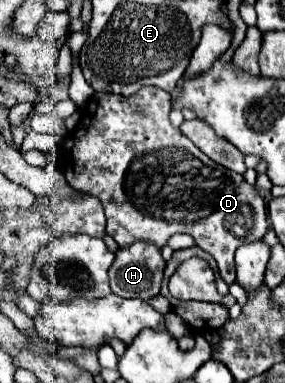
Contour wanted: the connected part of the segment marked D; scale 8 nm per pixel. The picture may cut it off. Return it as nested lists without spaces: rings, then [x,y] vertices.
[[[143,87],[131,97],[95,93],[71,133],[73,149],[69,149],[71,173],[65,173],[67,181],[77,191],[99,197],[107,215],[107,233],[121,249],[135,241],[153,243],[161,249],[171,235],[187,233],[195,239],[197,247],[217,261],[219,275],[227,285],[231,285],[236,279],[235,249],[245,243],[261,241],[269,229],[263,197],[257,187],[243,179],[243,175],[225,169],[203,155],[177,127],[169,123],[169,111],[169,93],[157,87]]]

